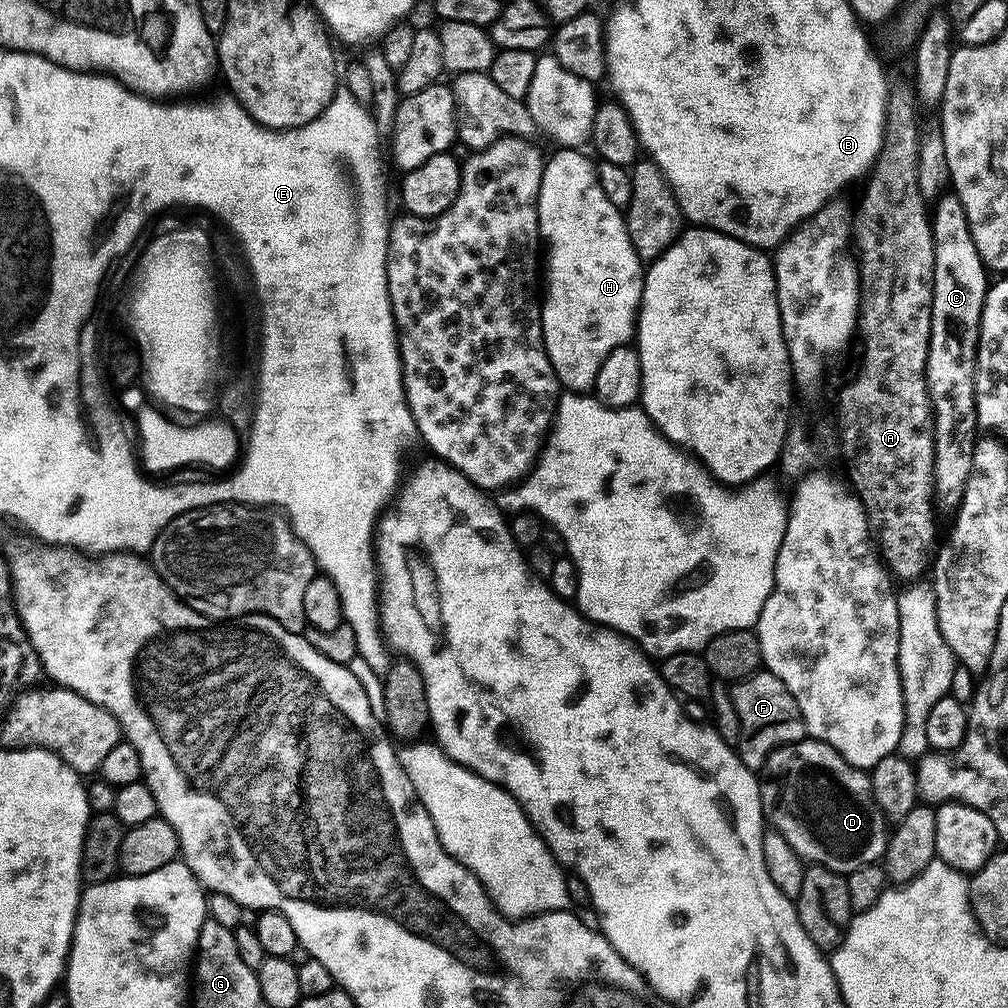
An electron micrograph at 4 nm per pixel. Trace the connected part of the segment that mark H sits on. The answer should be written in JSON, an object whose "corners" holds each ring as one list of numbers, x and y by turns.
{"corners":[[561,147,556,151,560,152,556,152,553,156,549,155,547,157,544,165,544,173,542,174,542,186,538,194,540,234,546,241,546,248,548,244,548,293,543,293,542,296,540,321,542,322,542,334,544,335,546,354,554,366,556,376,560,379,561,385,565,389,584,394,595,385,596,379,598,378,598,370,602,366,602,362,606,362,610,350,623,348,633,339,637,328,638,313,640,311,640,299,644,293,644,274,646,268,640,259,640,255,636,253,636,247,632,244,632,239,628,233,628,221,625,213,621,209,616,208,614,202,610,202,610,198,606,196,606,190,600,185,600,173,597,165,595,163,592,165,583,156,583,151,565,147]]}

